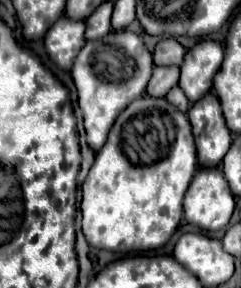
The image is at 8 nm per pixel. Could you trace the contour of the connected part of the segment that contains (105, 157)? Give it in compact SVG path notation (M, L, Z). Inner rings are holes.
M141 97L135 99L117 119L113 125L107 143L101 151L95 155L95 163L83 183L83 233L89 243L89 247L105 249L113 253L131 253L131 251L153 251L163 247L175 229L179 227L179 221L183 217L183 195L197 171L197 151L195 141L191 133L191 123L187 121L187 115L173 109L167 99L153 99L153 97ZM153 117L171 121L171 129L165 125L165 149L155 143L147 143L145 135L153 127Z

